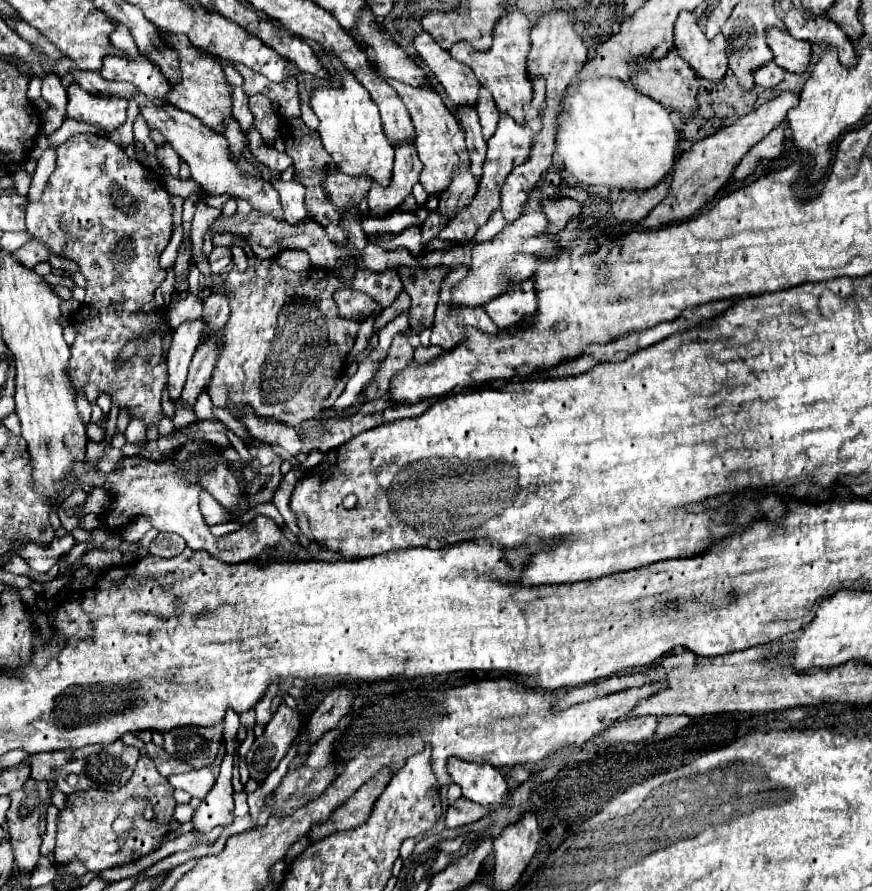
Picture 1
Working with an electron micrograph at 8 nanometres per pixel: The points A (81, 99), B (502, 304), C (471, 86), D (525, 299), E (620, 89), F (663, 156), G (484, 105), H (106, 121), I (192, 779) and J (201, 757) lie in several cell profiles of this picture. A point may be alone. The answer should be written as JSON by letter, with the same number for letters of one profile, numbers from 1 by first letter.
{"A":1,"B":2,"C":3,"D":2,"E":4,"F":4,"G":5,"H":1,"I":6,"J":7}

